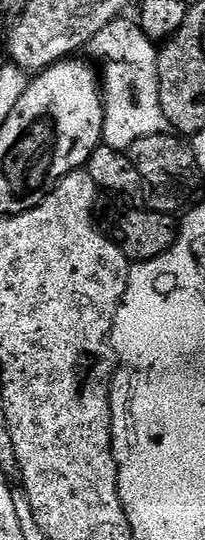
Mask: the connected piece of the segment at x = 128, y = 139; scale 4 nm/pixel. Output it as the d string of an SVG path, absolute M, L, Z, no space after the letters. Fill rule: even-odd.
M118 17L100 31L87 48L101 62L99 79L105 100L105 128L101 134L104 146L128 152L135 141L152 135L164 135L170 130L159 97L157 76L158 48L154 40L143 33L140 22Z

